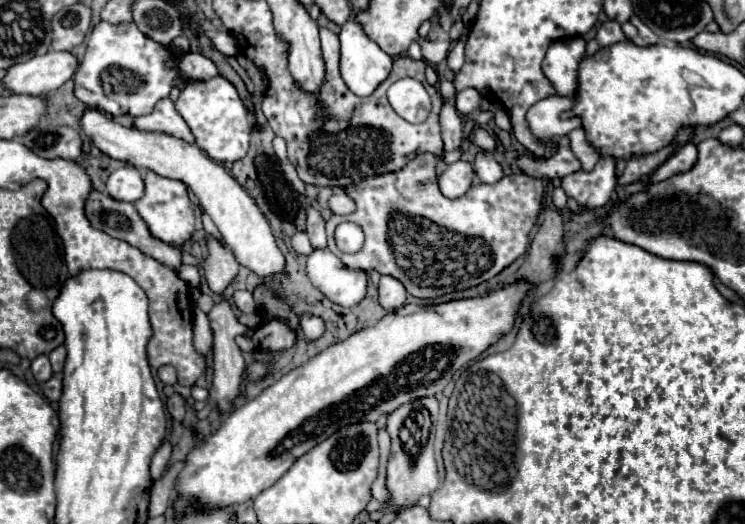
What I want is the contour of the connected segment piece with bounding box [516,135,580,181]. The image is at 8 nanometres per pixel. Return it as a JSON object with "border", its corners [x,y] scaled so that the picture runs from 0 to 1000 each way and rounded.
{"border":[[[754,258],[749,265],[746,292],[741,292],[738,300],[719,303],[714,296],[695,296],[693,300],[693,315],[709,338],[722,338],[722,342],[736,342],[736,345],[754,342],[754,338],[760,338],[765,330],[779,326],[779,307],[765,284],[762,258]]]}

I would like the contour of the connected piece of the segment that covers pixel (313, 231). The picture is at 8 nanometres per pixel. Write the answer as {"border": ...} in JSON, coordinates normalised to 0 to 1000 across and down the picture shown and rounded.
{"border":[[[419,391],[409,393],[411,410],[413,410],[413,437],[409,439],[416,464],[421,475],[432,475],[438,471],[438,441],[435,441],[435,414],[419,395]]]}

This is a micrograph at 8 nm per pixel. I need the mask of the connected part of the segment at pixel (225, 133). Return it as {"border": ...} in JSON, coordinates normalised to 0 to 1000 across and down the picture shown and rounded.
{"border":[[[290,143],[279,155],[255,158],[236,189],[236,212],[247,223],[263,261],[263,277],[293,311],[311,311],[330,296],[336,273],[336,227],[314,162]]]}

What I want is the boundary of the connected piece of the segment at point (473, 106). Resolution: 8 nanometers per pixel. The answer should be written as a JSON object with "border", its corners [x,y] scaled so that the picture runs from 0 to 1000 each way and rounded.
{"border":[[[623,170],[617,177],[612,177],[612,208],[620,216],[620,219],[631,219],[642,208],[647,193],[647,181],[639,174],[639,170]]]}

